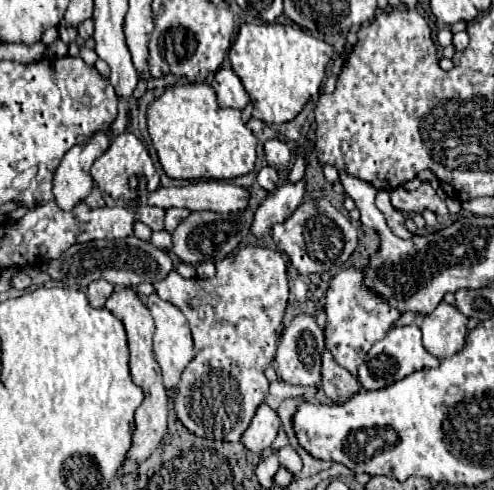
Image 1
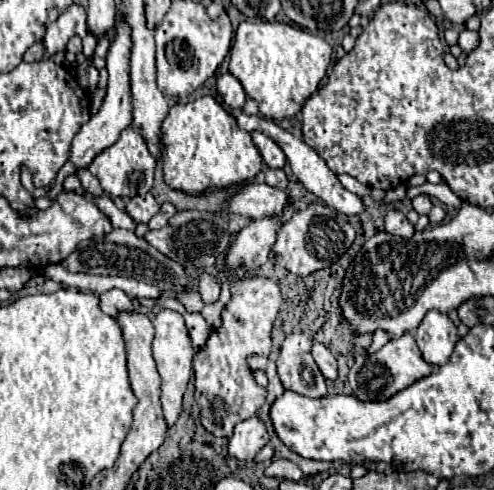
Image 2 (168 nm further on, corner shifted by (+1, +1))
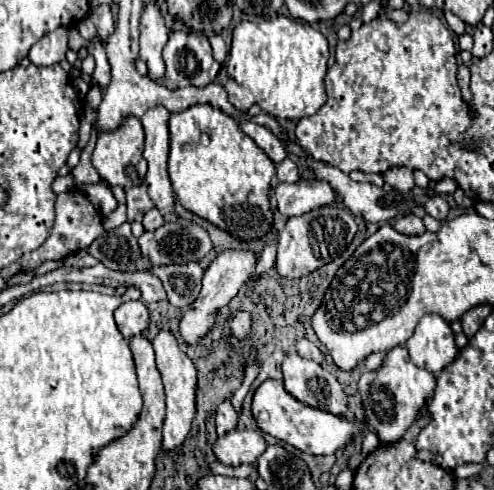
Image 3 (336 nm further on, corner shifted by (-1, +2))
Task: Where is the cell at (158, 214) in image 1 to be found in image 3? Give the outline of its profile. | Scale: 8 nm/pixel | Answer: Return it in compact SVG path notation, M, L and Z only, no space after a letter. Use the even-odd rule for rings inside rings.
M144 185L132 187L126 191L126 205L128 205L128 221L142 221L142 217L154 207L148 189Z

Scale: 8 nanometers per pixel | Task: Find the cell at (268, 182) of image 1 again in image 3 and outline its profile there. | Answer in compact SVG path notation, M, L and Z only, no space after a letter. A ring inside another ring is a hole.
M286 157L282 163L276 165L276 177L278 177L278 181L282 181L282 183L296 183L296 181L300 179L296 163Z

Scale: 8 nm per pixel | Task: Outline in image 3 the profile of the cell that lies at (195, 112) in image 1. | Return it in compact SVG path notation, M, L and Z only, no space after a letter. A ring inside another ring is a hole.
M208 103L172 113L168 127L168 173L178 201L236 239L250 241L262 237L272 225L268 189L272 187L276 167L270 157L240 131L240 125L230 115Z

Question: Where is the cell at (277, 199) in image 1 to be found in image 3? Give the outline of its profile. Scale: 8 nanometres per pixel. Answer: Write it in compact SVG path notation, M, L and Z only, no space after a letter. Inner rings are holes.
M226 249L216 255L216 259L210 263L210 267L204 273L202 291L200 291L196 303L192 305L192 311L188 311L184 315L184 319L180 321L180 333L186 339L186 343L196 343L212 327L214 315L222 307L226 307L236 297L236 293L252 279L256 263L258 263L258 255L250 249Z

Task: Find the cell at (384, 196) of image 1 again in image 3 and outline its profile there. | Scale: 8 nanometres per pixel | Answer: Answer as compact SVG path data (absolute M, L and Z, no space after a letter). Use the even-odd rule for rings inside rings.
M404 215L404 217L396 219L394 221L394 229L404 233L404 235L420 235L420 233L426 231L422 219L418 219L416 215Z

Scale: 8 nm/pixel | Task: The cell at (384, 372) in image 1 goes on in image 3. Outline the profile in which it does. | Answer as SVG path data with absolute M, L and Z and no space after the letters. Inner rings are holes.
M398 345L386 353L386 357L378 369L364 371L360 375L358 397L364 405L366 417L370 419L372 427L376 429L380 441L392 443L392 441L398 441L404 435L404 431L416 421L420 409L430 399L434 387L436 387L434 373L416 367L408 355L408 349L404 345Z

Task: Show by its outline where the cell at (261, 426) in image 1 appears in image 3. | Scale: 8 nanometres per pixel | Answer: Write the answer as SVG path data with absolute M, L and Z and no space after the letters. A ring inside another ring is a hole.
M232 429L220 437L212 449L220 463L238 467L242 463L256 463L266 451L266 441L256 429Z

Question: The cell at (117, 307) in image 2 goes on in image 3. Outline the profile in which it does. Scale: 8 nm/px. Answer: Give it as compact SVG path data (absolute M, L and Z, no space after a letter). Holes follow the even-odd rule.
M124 301L114 311L114 321L120 333L130 339L136 333L142 333L148 327L148 309L142 301Z

